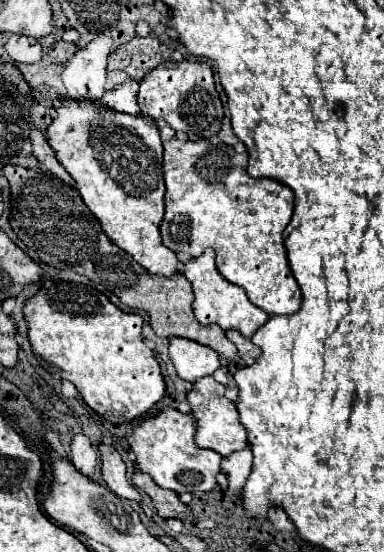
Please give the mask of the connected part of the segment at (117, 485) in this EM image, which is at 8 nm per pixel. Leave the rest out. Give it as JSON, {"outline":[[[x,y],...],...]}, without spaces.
{"outline":[[[101,441],[97,447],[101,453],[101,473],[103,473],[107,487],[123,499],[131,499],[135,503],[141,503],[139,491],[125,477],[125,463],[121,461],[121,455],[109,443]]]}

